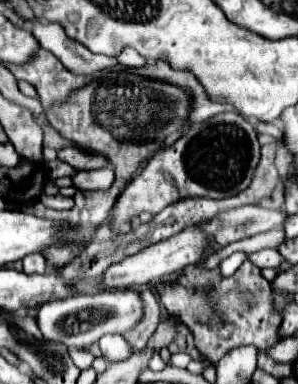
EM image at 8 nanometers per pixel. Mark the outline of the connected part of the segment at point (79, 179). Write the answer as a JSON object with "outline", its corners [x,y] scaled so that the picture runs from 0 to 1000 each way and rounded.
{"outline":[[[349,435],[295,445],[262,445],[248,461],[248,482],[268,492],[322,497],[322,492],[369,492],[383,482],[383,440]]]}

